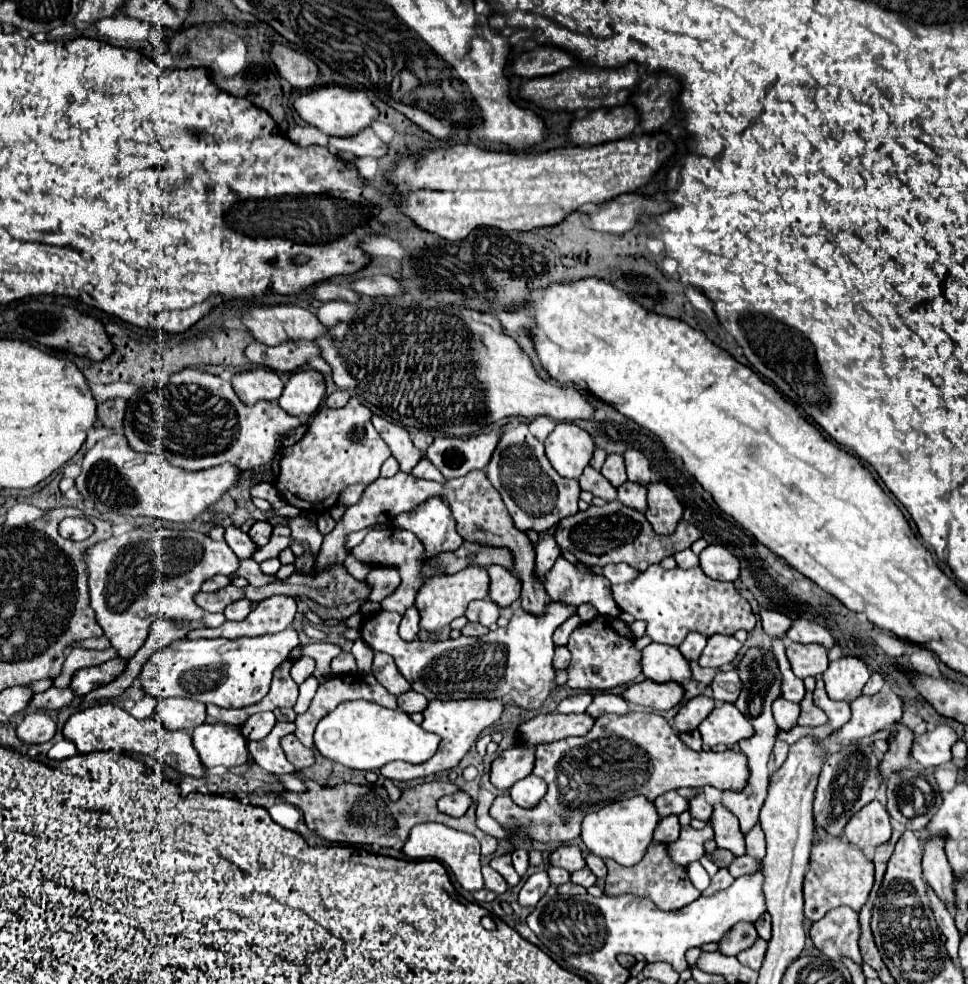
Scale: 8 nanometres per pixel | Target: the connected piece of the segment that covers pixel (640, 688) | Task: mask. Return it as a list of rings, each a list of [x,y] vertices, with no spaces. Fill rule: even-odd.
[[[644,680],[640,684],[632,684],[630,688],[626,688],[622,696],[630,704],[640,704],[640,706],[662,712],[680,704],[684,696],[684,686],[678,682],[656,684],[652,680]]]

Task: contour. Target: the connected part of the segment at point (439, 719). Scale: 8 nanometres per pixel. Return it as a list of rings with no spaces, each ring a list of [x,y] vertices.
[[[432,700],[432,702],[428,702],[428,706],[422,712],[424,720],[420,726],[424,730],[430,730],[430,732],[440,736],[440,750],[436,750],[436,754],[428,762],[424,762],[422,766],[410,766],[410,762],[390,762],[388,766],[380,768],[380,774],[388,780],[402,782],[402,780],[412,780],[412,778],[436,774],[442,770],[452,770],[458,766],[458,762],[464,758],[464,754],[470,750],[470,746],[478,740],[480,732],[484,728],[492,726],[500,718],[500,714],[502,714],[500,700],[450,700],[450,702]]]

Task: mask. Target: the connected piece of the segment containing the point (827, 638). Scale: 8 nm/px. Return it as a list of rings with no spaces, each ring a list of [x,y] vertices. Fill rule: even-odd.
[[[796,620],[792,624],[792,628],[788,630],[786,636],[792,642],[800,642],[800,644],[812,644],[812,642],[816,642],[816,644],[824,644],[828,650],[834,648],[832,634],[824,626],[820,626],[816,622],[810,622],[810,620]]]

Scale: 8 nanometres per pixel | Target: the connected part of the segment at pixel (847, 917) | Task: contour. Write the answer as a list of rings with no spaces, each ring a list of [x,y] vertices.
[[[848,906],[834,908],[822,920],[812,922],[810,938],[826,958],[840,962],[846,956],[852,958],[858,966],[864,964],[858,946],[860,940],[858,912],[854,912]]]

